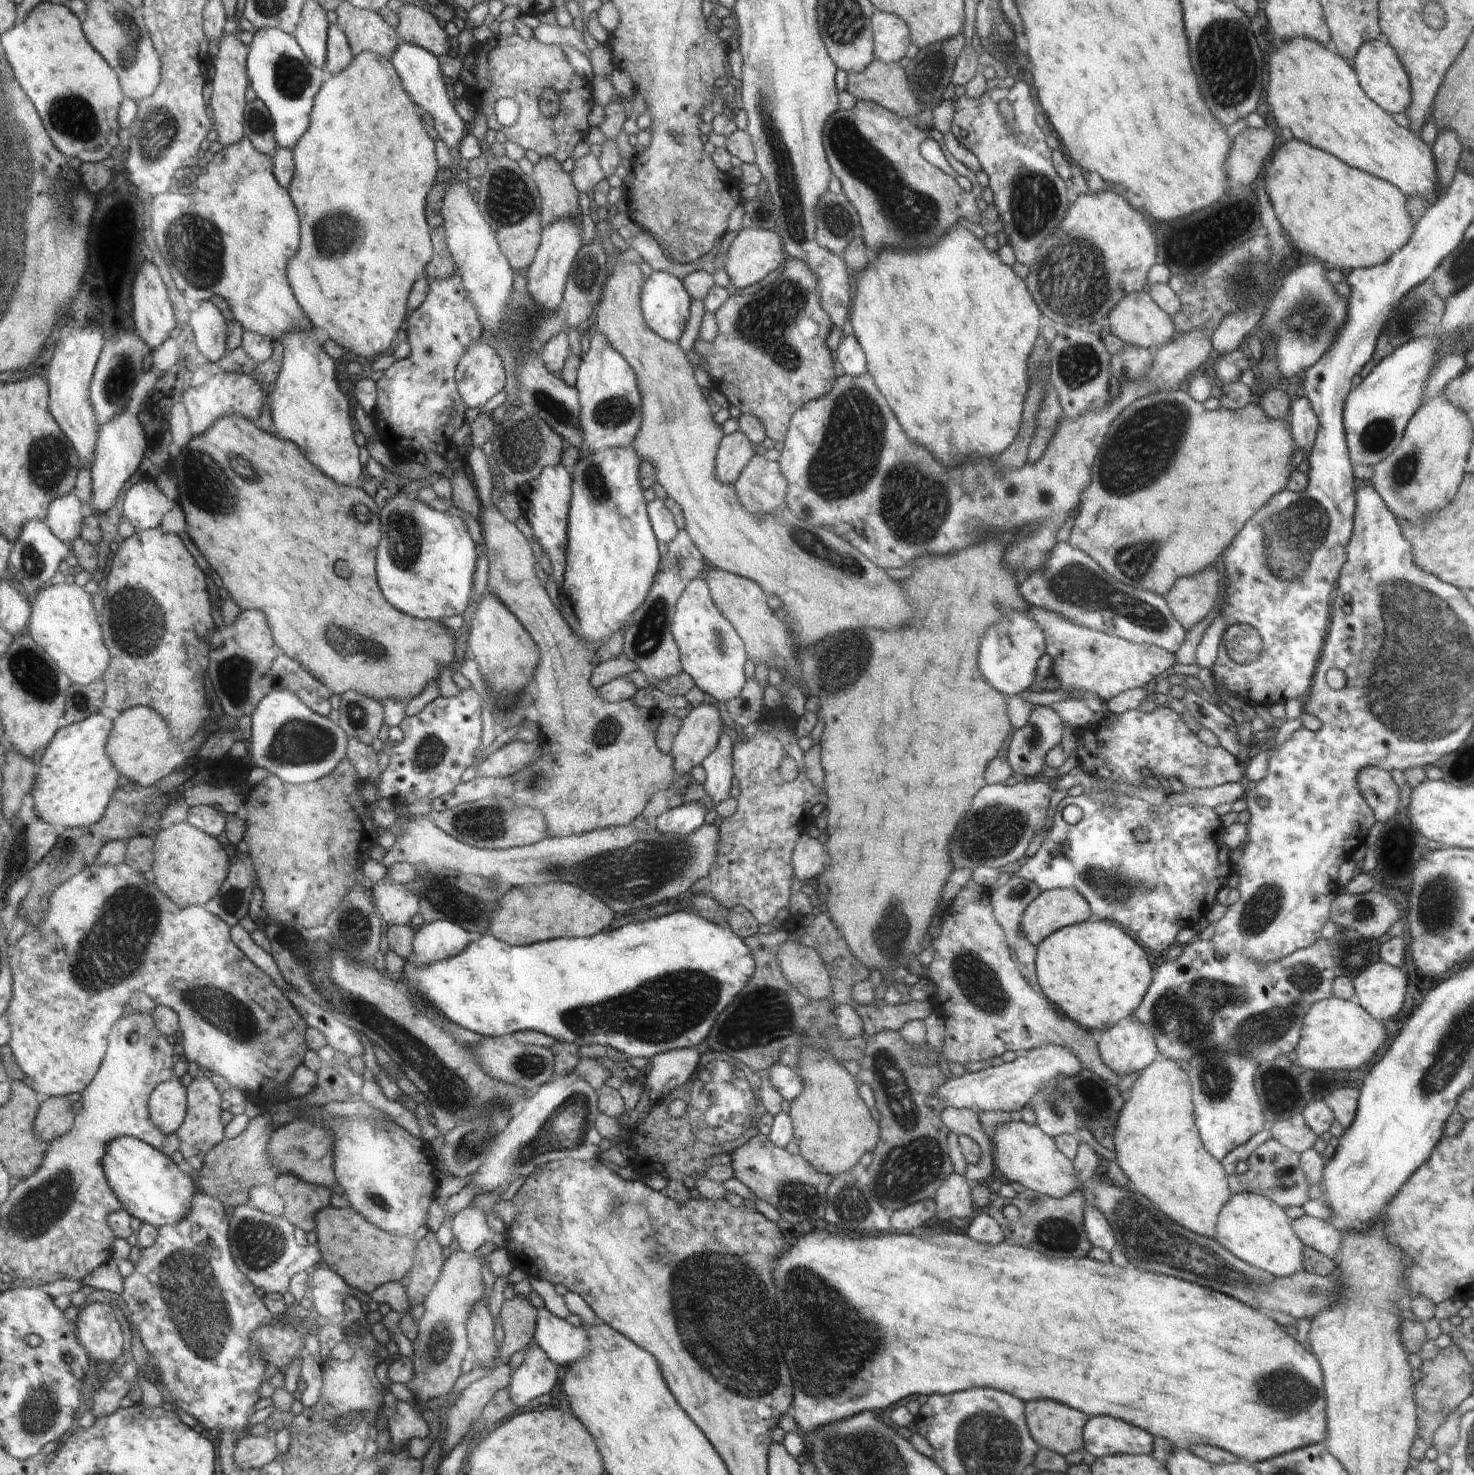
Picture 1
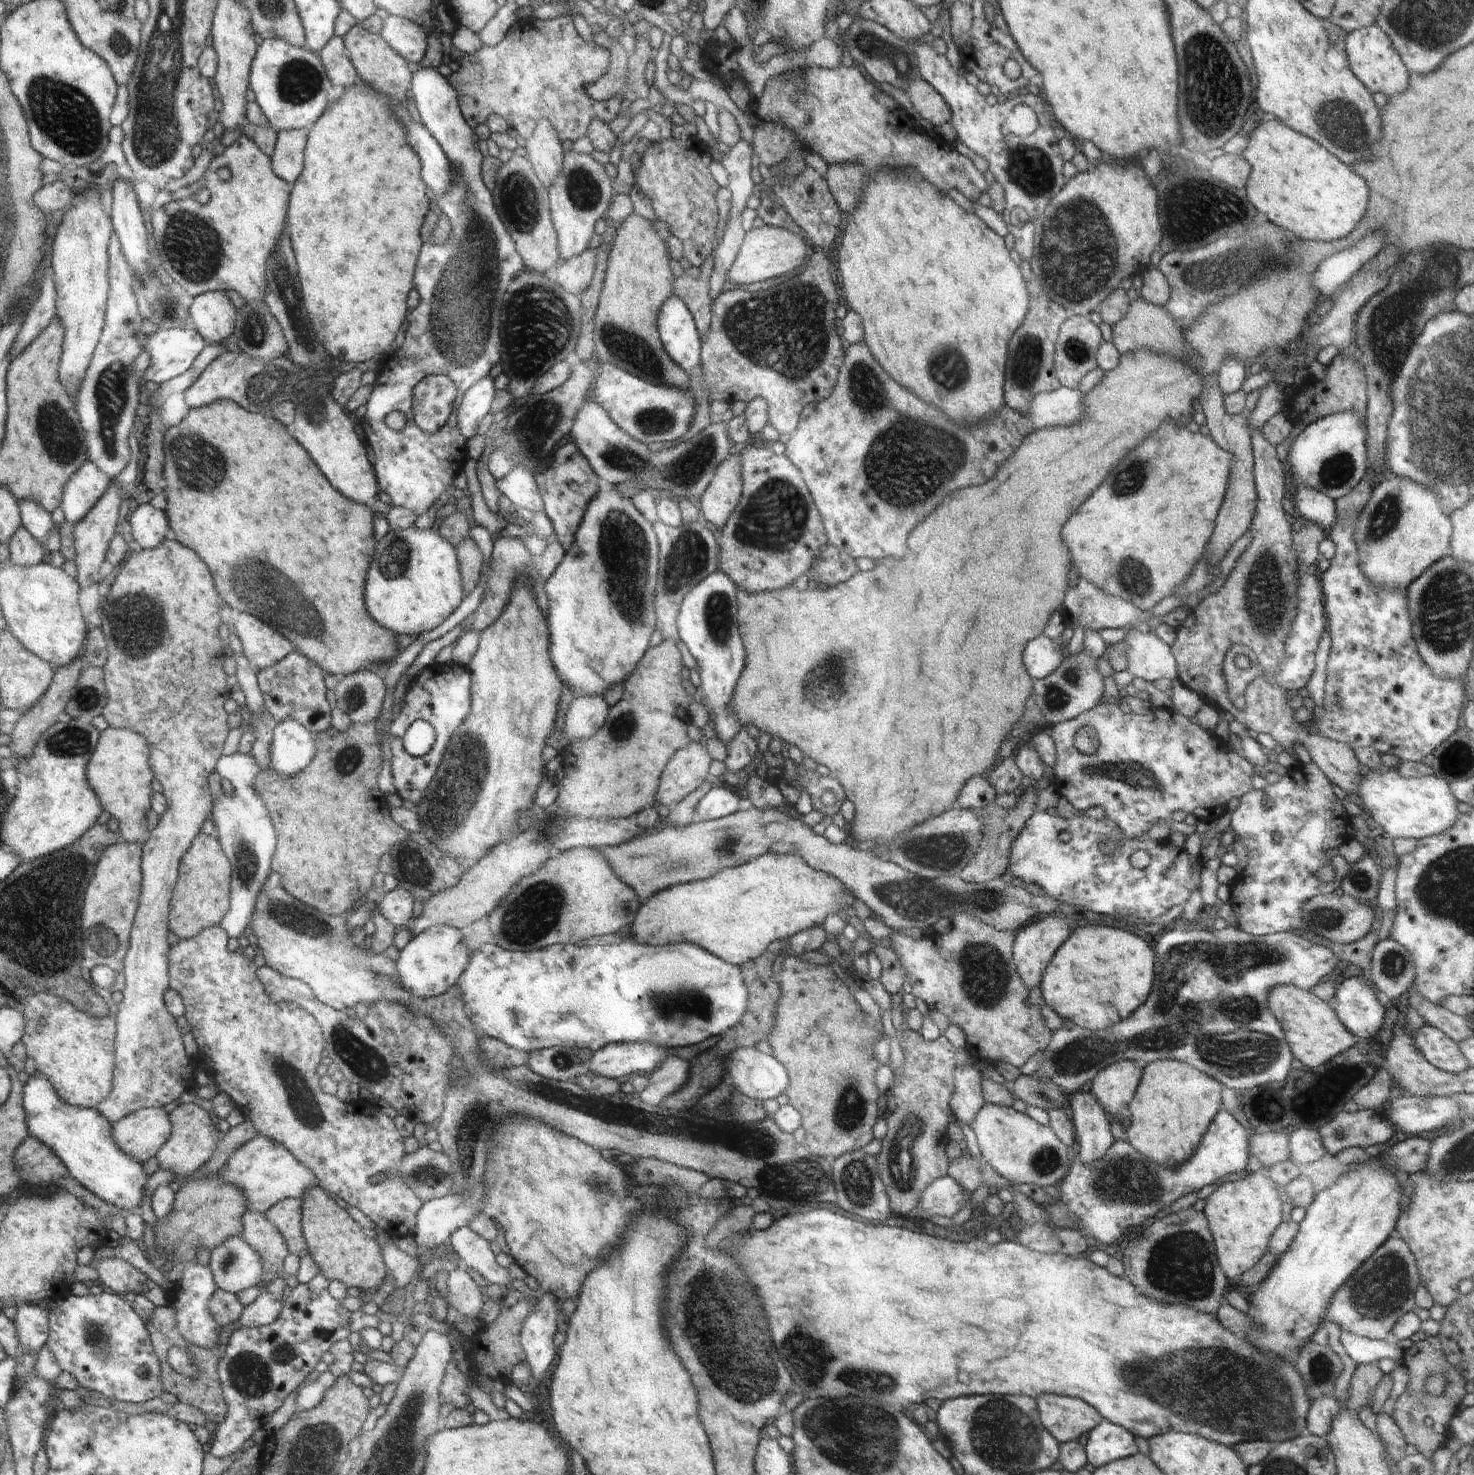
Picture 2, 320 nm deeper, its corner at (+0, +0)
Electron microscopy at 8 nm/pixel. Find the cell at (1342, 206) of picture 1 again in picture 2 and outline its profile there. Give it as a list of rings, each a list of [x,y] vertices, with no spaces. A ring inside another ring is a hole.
[[[1280,120],[1262,122],[1247,136],[1247,142],[1248,148],[1242,152],[1242,156],[1252,166],[1248,184],[1245,186],[1248,200],[1258,212],[1266,214],[1270,222],[1290,230],[1294,236],[1302,240],[1326,242],[1346,236],[1350,228],[1362,220],[1368,202],[1366,182],[1360,176],[1352,174],[1348,166],[1344,166],[1338,158],[1326,152],[1320,144],[1294,132],[1293,128],[1286,126],[1286,123]]]

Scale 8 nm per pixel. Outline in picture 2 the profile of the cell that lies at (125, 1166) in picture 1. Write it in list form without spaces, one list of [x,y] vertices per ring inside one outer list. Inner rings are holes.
[[[39,1071],[33,1077],[26,1077],[25,1107],[29,1113],[29,1127],[32,1136],[44,1141],[51,1146],[58,1156],[67,1164],[74,1175],[87,1189],[100,1196],[119,1209],[134,1212],[136,1206],[142,1202],[144,1186],[148,1182],[148,1176],[142,1168],[142,1162],[131,1157],[118,1143],[115,1136],[115,1124],[99,1109],[78,1107],[66,1101],[54,1083]]]

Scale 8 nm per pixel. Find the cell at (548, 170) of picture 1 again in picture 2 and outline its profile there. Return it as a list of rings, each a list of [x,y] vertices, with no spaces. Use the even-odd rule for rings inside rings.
[[[546,118],[538,124],[538,132],[526,141],[527,158],[533,163],[537,176],[546,188],[556,180],[562,170],[562,144],[557,129]]]

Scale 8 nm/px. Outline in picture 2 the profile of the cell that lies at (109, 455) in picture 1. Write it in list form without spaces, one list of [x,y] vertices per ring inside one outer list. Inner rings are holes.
[[[112,485],[109,492],[102,498],[101,502],[90,511],[90,514],[77,524],[75,533],[77,538],[77,560],[78,582],[82,590],[98,585],[104,580],[102,566],[109,560],[109,550],[114,537],[118,534],[120,524],[120,510],[122,510],[122,490]]]

